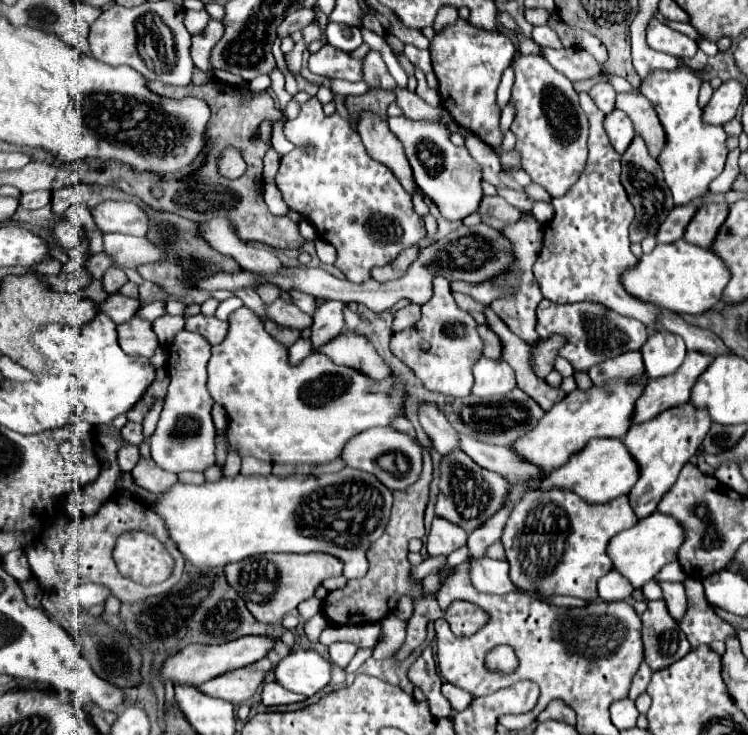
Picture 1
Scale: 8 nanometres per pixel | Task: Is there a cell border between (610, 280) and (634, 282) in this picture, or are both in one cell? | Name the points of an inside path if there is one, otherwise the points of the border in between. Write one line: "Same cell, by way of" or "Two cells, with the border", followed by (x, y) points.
Two cells, with the border (638, 258), (636, 265), (632, 268), (627, 268), (621, 274), (621, 286), (632, 297), (640, 301), (650, 302), (660, 309), (681, 314)

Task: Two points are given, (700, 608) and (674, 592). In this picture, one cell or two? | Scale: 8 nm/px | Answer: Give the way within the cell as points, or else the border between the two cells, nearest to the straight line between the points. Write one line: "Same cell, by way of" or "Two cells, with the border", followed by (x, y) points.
Two cells, with the border (677, 620), (684, 616), (685, 610), (687, 609), (687, 599), (683, 583)

